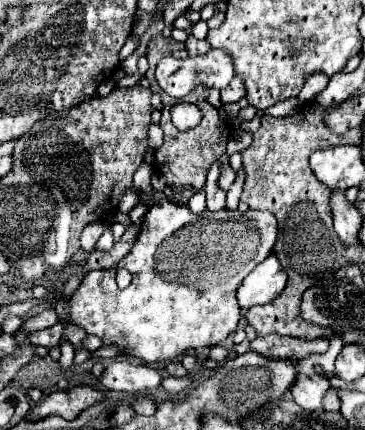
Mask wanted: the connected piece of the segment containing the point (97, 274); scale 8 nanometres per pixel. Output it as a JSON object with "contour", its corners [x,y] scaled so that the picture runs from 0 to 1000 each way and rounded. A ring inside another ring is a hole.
{"contour":[[[441,465],[436,474],[414,479],[403,488],[392,516],[386,516],[386,535],[381,535],[381,549],[359,577],[359,586],[326,609],[326,619],[304,623],[304,628],[249,628],[222,665],[200,679],[195,688],[195,702],[189,702],[189,749],[195,753],[211,753],[216,763],[227,763],[238,777],[255,777],[255,781],[271,781],[282,791],[282,800],[310,800],[332,814],[342,814],[337,823],[348,828],[364,828],[397,847],[425,847],[425,842],[447,842],[447,837],[485,837],[490,828],[501,828],[518,809],[540,814],[540,809],[573,809],[573,805],[589,805],[589,800],[605,800],[655,753],[655,740],[660,740],[660,716],[655,716],[655,702],[644,693],[644,679],[655,670],[655,660],[666,656],[666,647],[710,614],[721,609],[742,581],[748,581],[748,567],[759,558],[759,512],[742,493],[710,493],[710,488],[677,488],[677,493],[655,493],[655,488],[605,488],[605,493],[551,493],[551,498],[529,498],[518,488],[518,479],[507,474],[479,474],[468,465]],[[321,623],[342,623],[359,633],[364,651],[353,660],[353,670],[332,674],[315,656],[315,637],[321,637]]]}

